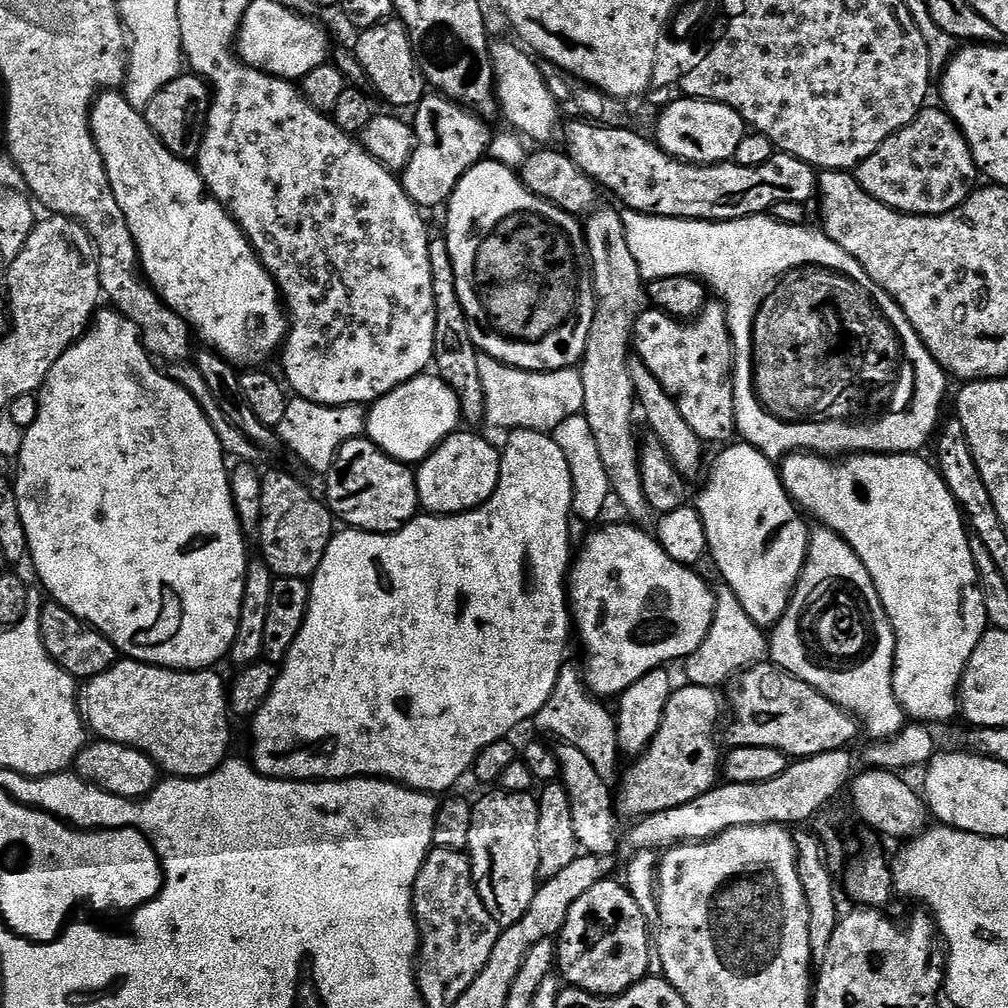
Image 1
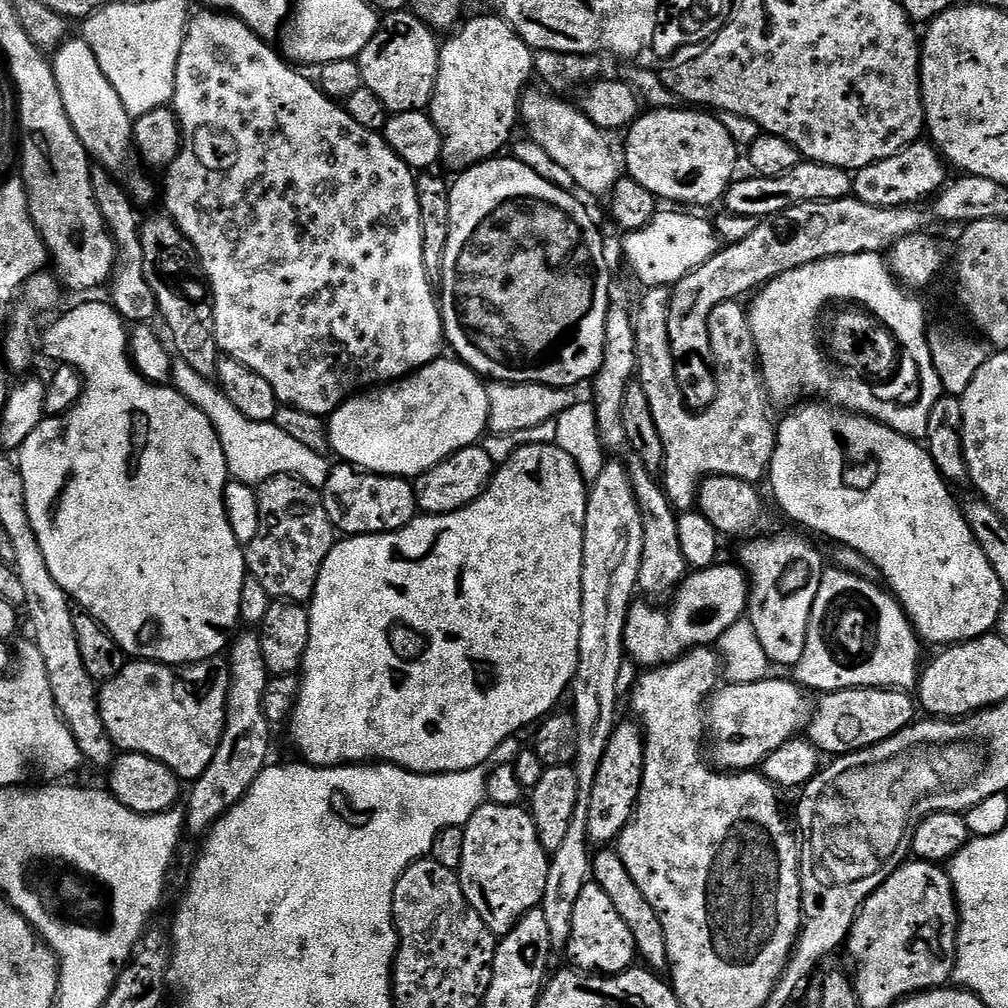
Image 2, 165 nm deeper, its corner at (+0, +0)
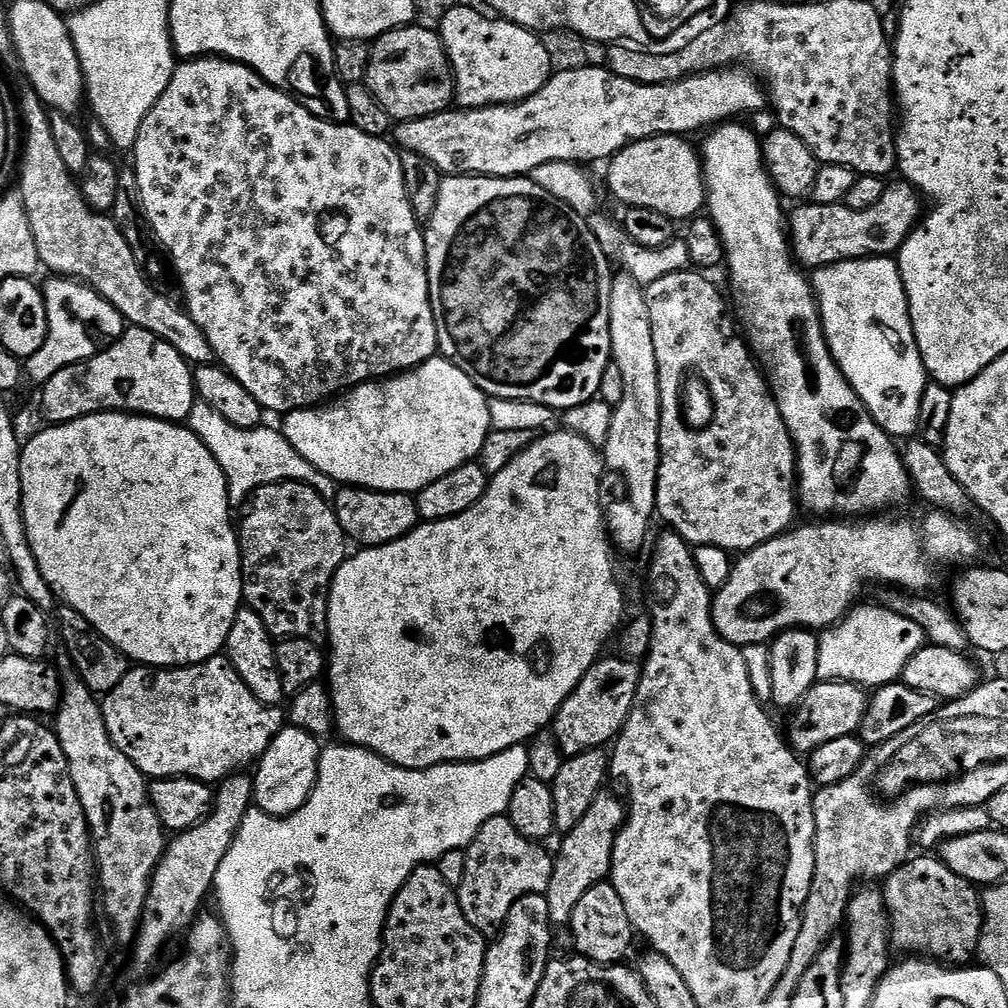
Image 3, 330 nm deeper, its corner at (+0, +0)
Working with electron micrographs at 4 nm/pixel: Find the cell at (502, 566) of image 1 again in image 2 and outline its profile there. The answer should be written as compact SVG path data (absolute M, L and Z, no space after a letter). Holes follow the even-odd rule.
M552 442L528 444L518 449L505 464L501 463L487 490L462 510L441 516L420 514L396 532L337 539L330 554L326 554L326 562L322 562L316 589L307 605L310 638L306 642L304 662L298 673L296 705L292 708L287 725L293 746L300 751L299 759L317 768L383 762L408 772L465 772L487 765L487 760L499 753L502 742L513 739L523 727L545 719L563 696L565 699L578 666L578 630L582 614L582 538L588 490L589 485L566 450L557 448Z

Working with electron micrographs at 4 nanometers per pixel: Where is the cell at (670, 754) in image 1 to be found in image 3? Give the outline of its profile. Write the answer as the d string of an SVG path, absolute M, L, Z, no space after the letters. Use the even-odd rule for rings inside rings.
M838 680L816 683L810 694L806 694L806 698L791 713L792 725L789 726L788 732L786 728L786 736L791 747L797 753L811 754L818 746L826 746L826 742L834 742L834 738L857 735L868 709L868 702L869 697L861 685Z

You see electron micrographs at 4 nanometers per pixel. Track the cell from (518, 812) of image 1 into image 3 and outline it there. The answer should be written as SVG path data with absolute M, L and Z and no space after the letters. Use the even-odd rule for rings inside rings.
M507 815L490 818L464 852L466 878L462 878L458 895L466 922L485 938L492 938L508 920L510 906L526 894L547 893L552 877L553 857L535 840L528 840L514 830Z

